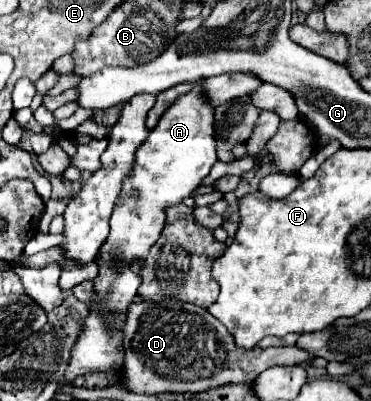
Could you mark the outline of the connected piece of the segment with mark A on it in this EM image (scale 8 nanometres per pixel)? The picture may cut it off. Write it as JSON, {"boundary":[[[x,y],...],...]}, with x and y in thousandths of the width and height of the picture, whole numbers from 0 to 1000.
{"boundary":[[[526,217],[509,237],[477,247],[456,277],[445,277],[423,317],[364,377],[353,436],[332,451],[321,496],[294,546],[299,581],[256,646],[267,666],[267,686],[245,701],[256,741],[235,761],[245,781],[229,791],[191,870],[191,895],[175,928],[181,953],[240,930],[283,930],[294,945],[315,945],[315,935],[326,935],[337,905],[337,880],[326,875],[332,815],[348,761],[380,711],[380,691],[353,676],[353,661],[391,656],[402,621],[418,611],[445,566],[445,526],[504,496],[563,436],[574,406],[585,401],[580,367],[574,267],[563,267],[563,257],[542,257]]]}

